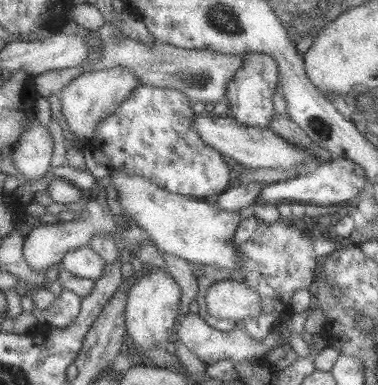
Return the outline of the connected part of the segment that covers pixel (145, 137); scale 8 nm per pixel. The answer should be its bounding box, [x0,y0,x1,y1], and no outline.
[88,85,230,199]

